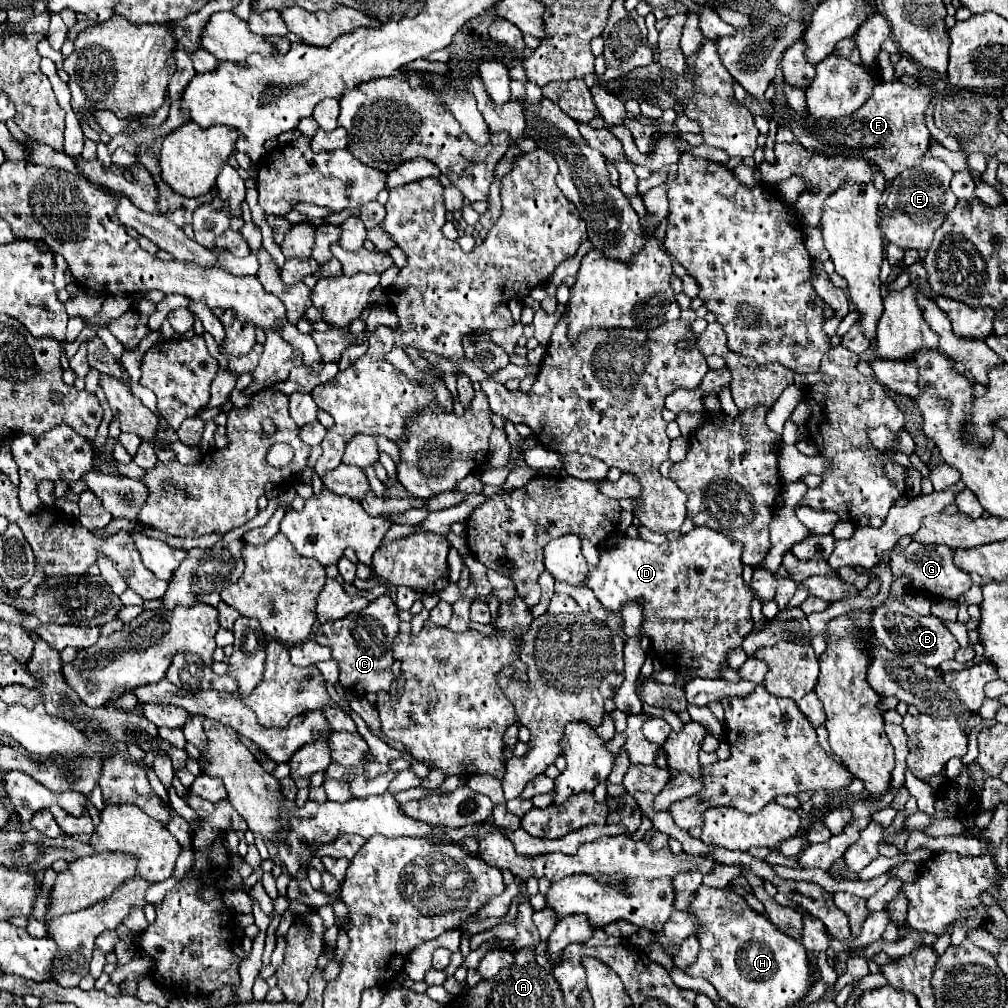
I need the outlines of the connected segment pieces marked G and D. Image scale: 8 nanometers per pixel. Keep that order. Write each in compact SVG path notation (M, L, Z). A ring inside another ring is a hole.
M910 542L908 546L896 546L892 552L888 552L888 556L882 556L880 562L888 564L894 576L908 576L910 578L910 586L916 592L926 592L926 594L934 594L938 598L946 598L956 602L962 594L968 592L968 588L972 586L970 574L956 568L952 564L952 556L954 550L944 546L944 544L920 544L920 542Z
M694 528L694 530L690 530L688 534L680 536L676 542L664 542L664 544L660 544L660 546L658 546L658 544L652 544L652 542L646 542L646 540L642 540L642 538L636 538L636 540L634 540L634 538L628 538L628 536L624 534L624 536L618 538L618 542L616 542L616 546L614 546L612 550L608 550L606 554L600 554L600 564L598 564L594 570L590 570L588 588L592 588L594 594L596 594L596 598L608 608L610 620L606 620L606 624L608 624L608 628L612 628L618 636L626 638L626 634L624 634L624 630L622 630L622 606L624 606L626 602L642 600L642 602L644 602L644 616L646 616L646 620L642 622L642 636L650 636L654 654L664 654L664 656L662 656L664 660L668 660L668 658L686 658L686 666L692 668L690 680L696 678L696 676L702 676L702 678L720 678L720 666L726 664L726 654L728 654L728 650L732 650L734 646L740 646L742 640L744 640L744 636L750 634L752 628L754 628L754 622L752 622L752 618L750 618L752 590L750 590L750 586L742 580L742 568L744 568L744 566L742 566L742 562L740 562L740 554L742 554L742 544L740 544L738 540L732 540L732 538L728 538L728 536L720 534L720 532L710 530L710 528Z

